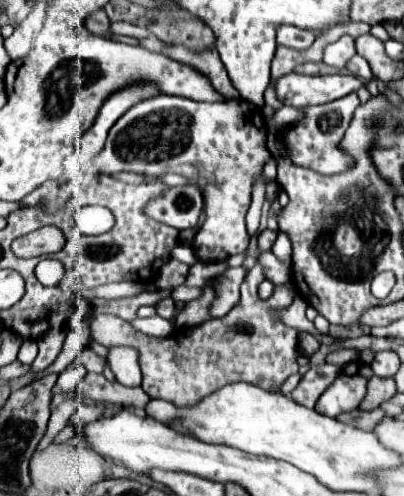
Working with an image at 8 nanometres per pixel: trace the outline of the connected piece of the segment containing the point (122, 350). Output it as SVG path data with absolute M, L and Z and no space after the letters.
M108 347L108 367L116 375L116 381L126 387L138 387L142 383L140 363L138 363L138 351L134 347Z

